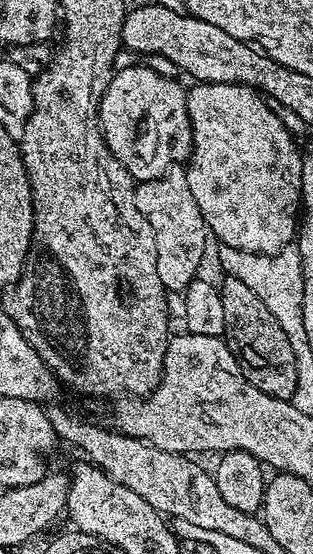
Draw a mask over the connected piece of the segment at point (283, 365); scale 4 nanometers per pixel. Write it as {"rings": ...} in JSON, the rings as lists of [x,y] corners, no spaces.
{"rings":[[[226,275],[223,280],[220,283],[220,301],[224,305],[224,338],[232,357],[236,357],[236,365],[240,365],[240,373],[244,373],[244,377],[248,377],[248,381],[256,385],[260,393],[268,393],[277,399],[293,400],[296,389],[296,353],[292,353],[292,341],[288,341],[288,333],[280,329],[280,321],[276,321],[276,317],[268,313],[264,301],[260,301],[260,297],[256,297],[256,293],[252,293],[252,289],[244,285],[244,281],[231,275]]]}

